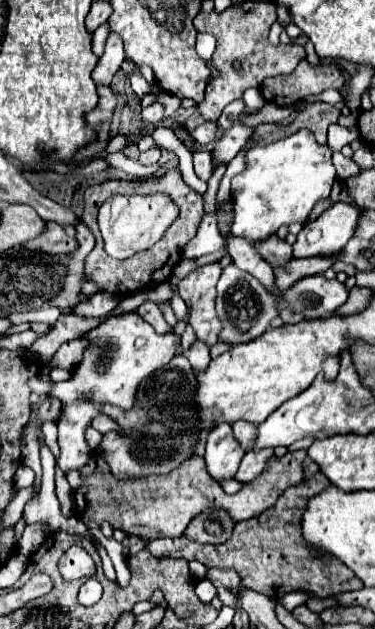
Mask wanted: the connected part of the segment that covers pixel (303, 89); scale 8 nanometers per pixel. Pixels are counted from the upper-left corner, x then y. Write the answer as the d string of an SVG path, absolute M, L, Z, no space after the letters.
M301 60L291 74L265 78L261 94L265 102L275 106L293 106L293 102L305 96L317 96L329 88L339 90L345 84L337 66L313 68L307 60Z

